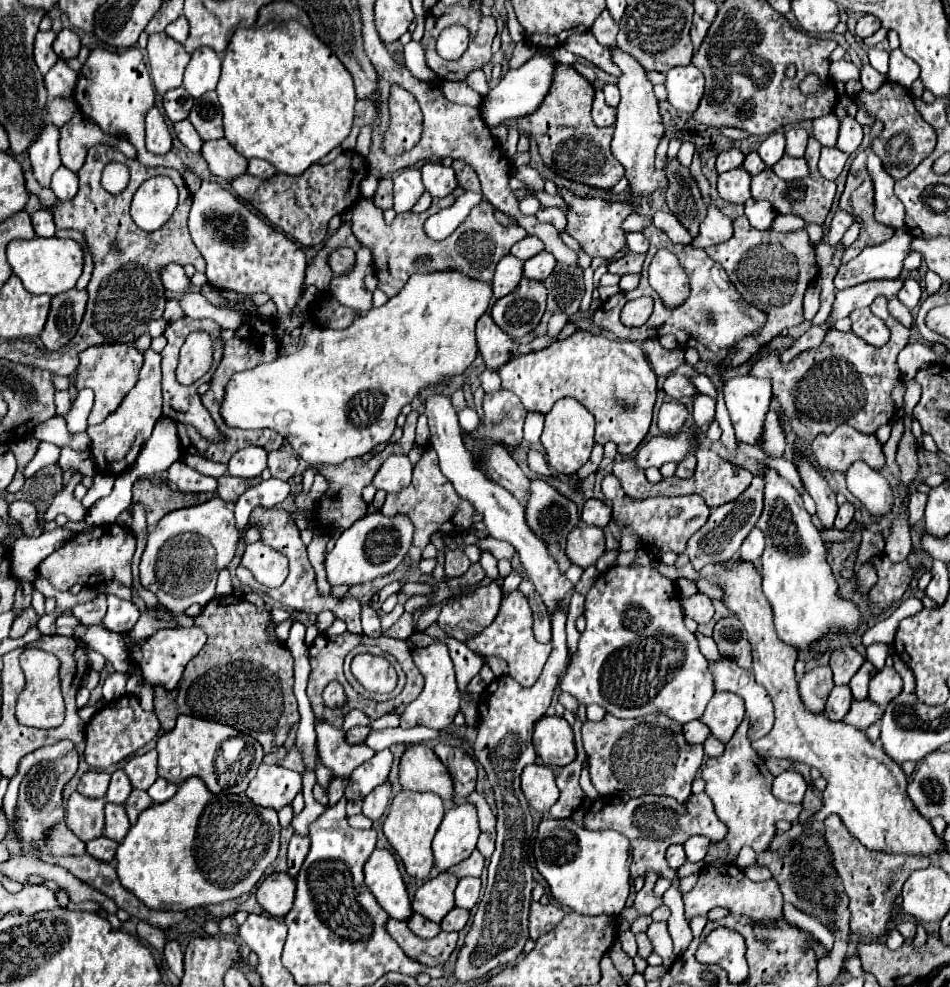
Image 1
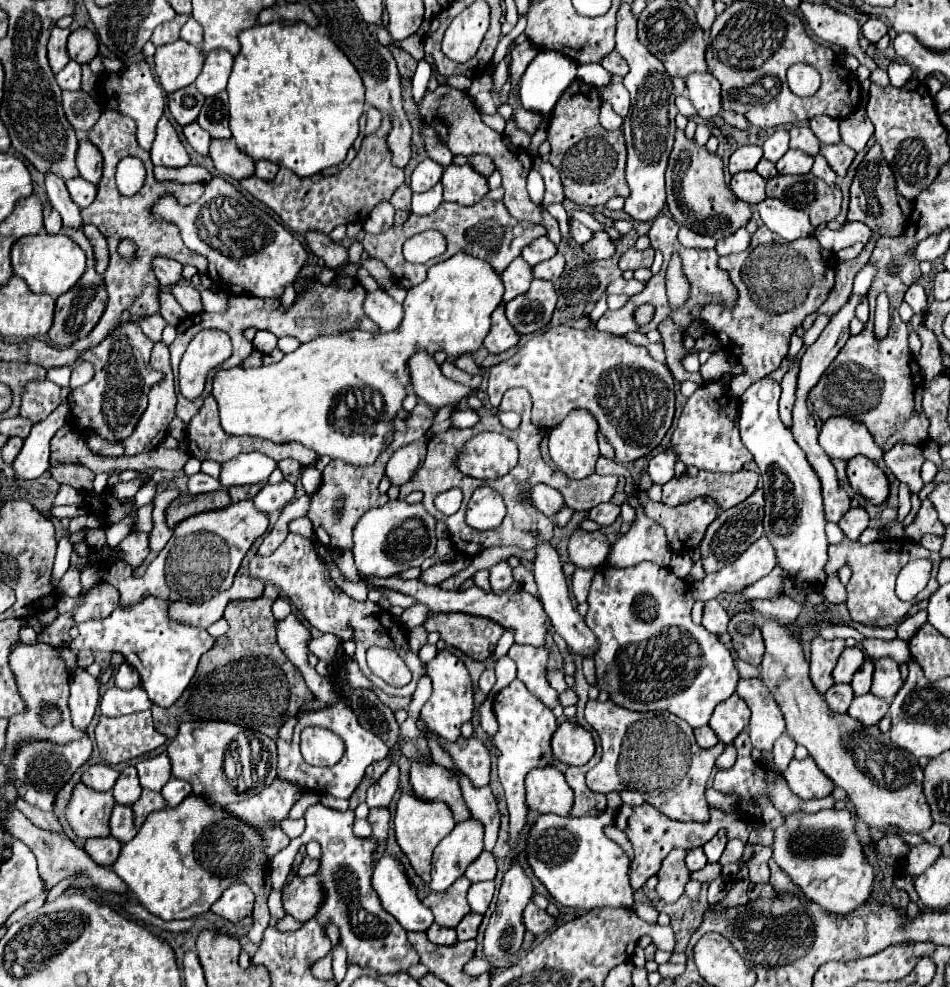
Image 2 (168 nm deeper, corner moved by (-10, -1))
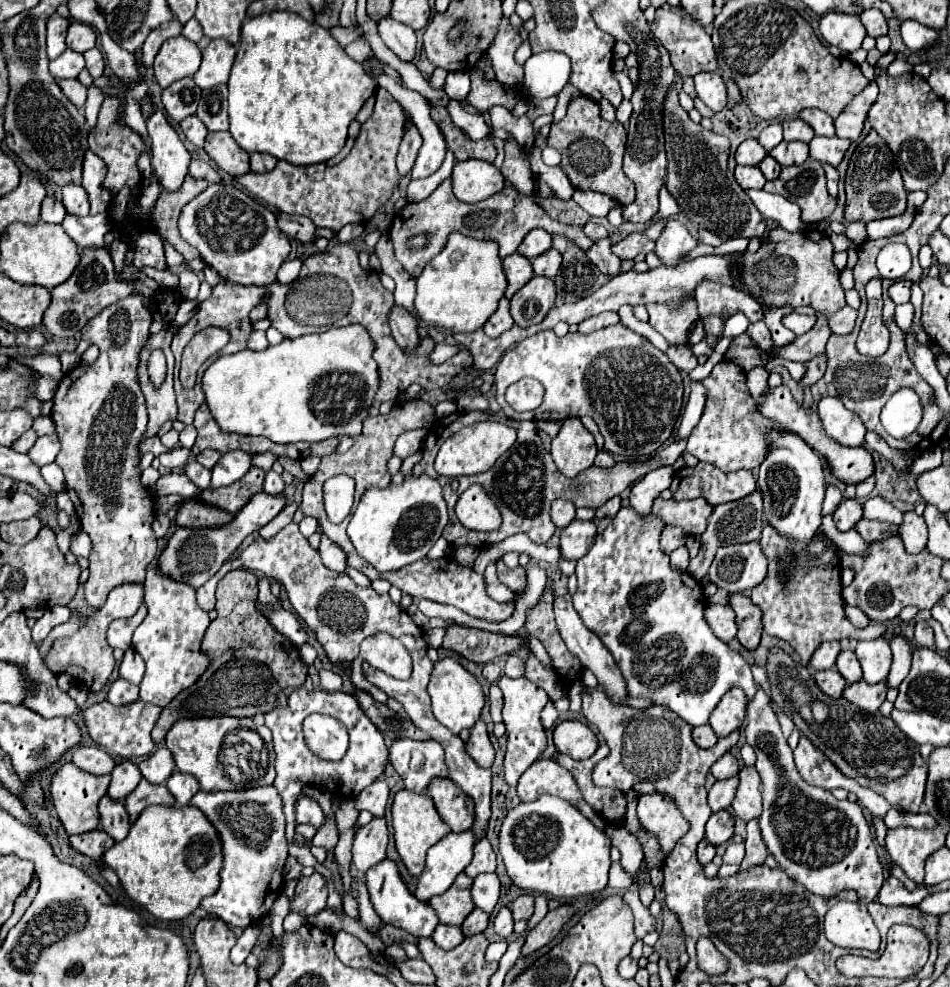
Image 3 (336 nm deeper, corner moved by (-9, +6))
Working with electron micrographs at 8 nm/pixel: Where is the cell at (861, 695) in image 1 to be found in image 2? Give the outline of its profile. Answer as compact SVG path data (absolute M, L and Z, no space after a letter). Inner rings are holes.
M864 654L864 664L856 670L856 674L852 676L852 690L854 690L854 696L862 696L862 694L868 694L870 692L870 684L872 684L872 658L868 654Z

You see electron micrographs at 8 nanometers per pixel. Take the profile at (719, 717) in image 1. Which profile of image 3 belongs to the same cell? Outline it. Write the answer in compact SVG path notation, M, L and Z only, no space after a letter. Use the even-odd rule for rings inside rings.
M735 687L725 693L725 697L719 701L717 709L709 717L709 725L713 727L717 737L727 737L729 733L733 733L743 725L745 707L747 707L747 697L743 689Z

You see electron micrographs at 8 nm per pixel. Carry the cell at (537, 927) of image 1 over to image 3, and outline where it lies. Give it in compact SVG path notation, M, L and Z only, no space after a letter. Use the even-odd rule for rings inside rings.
M525 893L525 895L519 895L513 903L511 903L511 911L513 911L513 919L519 921L519 919L531 919L533 917L533 895L531 893Z

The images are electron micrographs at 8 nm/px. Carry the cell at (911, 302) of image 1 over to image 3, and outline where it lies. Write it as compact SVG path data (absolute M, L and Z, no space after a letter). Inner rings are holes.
M901 279L901 281L895 281L893 285L891 285L891 289L889 289L889 295L891 295L891 299L895 301L895 303L907 303L909 299L911 299L911 281L905 281L905 279Z

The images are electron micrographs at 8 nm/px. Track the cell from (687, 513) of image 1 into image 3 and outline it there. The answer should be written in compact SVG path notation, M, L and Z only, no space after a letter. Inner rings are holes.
M655 499L653 513L665 523L665 525L677 525L687 535L701 535L707 527L707 519L711 515L713 507L707 505L703 499L693 501L665 501Z

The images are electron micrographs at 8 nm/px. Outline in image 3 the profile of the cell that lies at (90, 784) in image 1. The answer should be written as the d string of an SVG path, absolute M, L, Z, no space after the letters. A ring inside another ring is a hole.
M79 747L73 753L73 763L91 775L109 775L115 767L113 757L99 747Z

